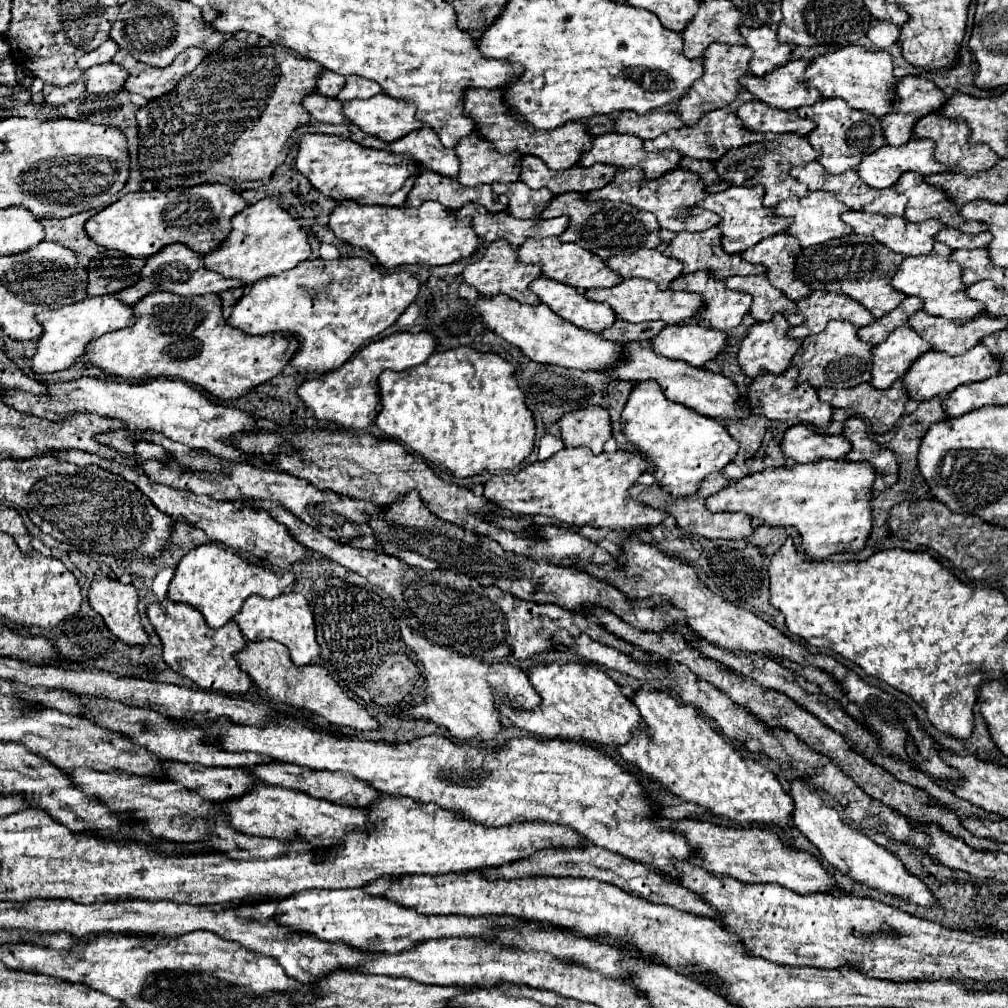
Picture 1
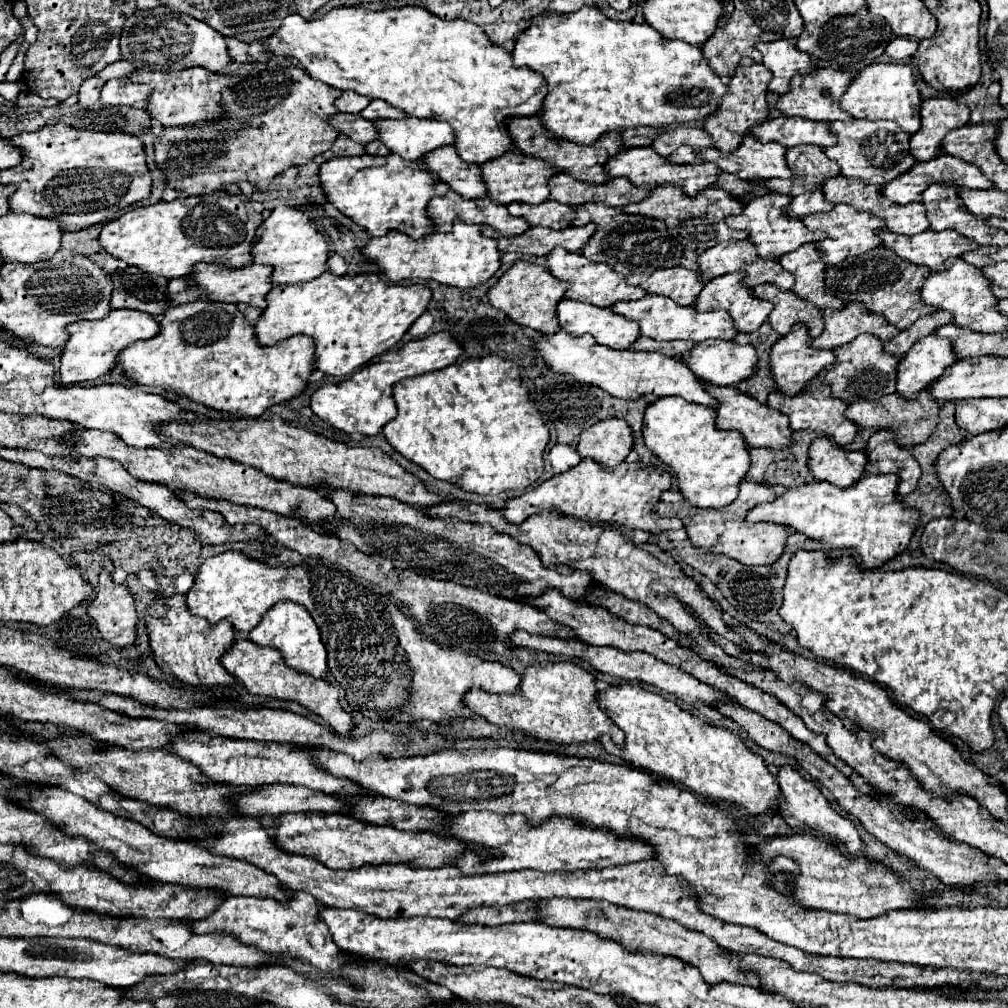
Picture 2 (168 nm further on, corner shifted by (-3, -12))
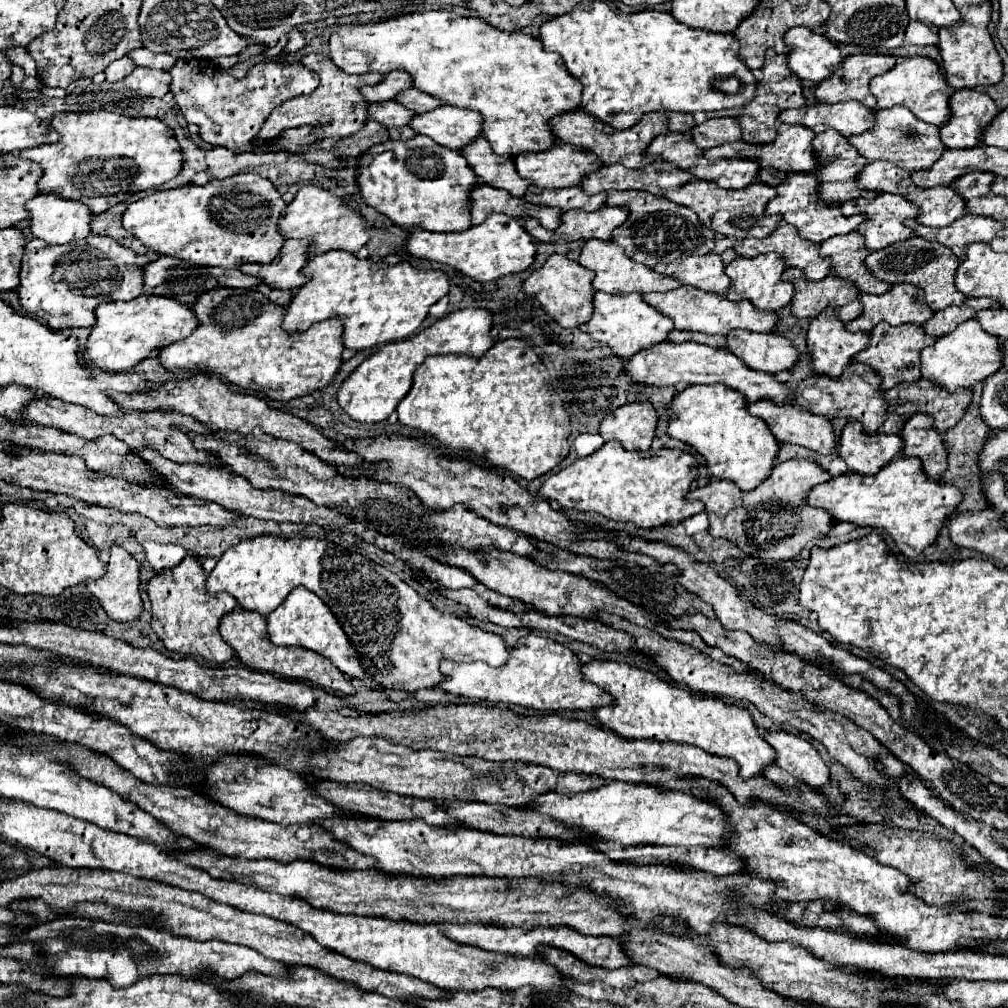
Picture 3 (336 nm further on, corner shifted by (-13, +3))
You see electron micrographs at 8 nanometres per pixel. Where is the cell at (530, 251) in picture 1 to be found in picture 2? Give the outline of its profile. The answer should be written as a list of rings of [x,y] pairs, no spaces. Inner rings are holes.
[[[555,248],[551,252],[551,256],[547,256],[547,260],[549,260],[549,272],[555,278],[565,280],[571,286],[567,290],[567,298],[571,298],[571,300],[589,302],[589,304],[595,304],[601,308],[611,308],[619,300],[639,300],[639,298],[647,296],[647,292],[643,288],[629,286],[625,282],[625,276],[619,276],[619,272],[611,270],[607,264],[591,262],[591,260],[583,258],[579,252],[567,252],[565,248]]]

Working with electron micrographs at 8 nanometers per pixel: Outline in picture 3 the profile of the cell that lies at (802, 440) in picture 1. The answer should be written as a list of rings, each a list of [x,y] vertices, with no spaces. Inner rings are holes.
[[[849,421],[841,431],[839,457],[843,457],[849,471],[877,473],[883,465],[887,465],[897,455],[901,455],[901,437],[897,437],[897,435],[867,435],[867,433],[863,433],[859,421]]]

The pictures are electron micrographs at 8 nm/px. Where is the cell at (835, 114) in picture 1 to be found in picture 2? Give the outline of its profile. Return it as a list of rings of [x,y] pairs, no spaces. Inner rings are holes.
[[[853,118],[851,122],[831,122],[831,132],[839,138],[839,144],[827,148],[827,156],[841,166],[841,174],[847,178],[859,178],[867,184],[887,184],[895,180],[901,172],[909,172],[917,162],[911,156],[909,148],[909,134],[903,132],[893,120],[859,120]]]

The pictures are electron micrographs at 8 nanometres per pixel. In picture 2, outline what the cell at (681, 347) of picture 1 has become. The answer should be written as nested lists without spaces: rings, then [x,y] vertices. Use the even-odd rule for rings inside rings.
[[[705,340],[695,344],[695,348],[691,350],[689,358],[683,358],[683,362],[703,380],[711,382],[713,386],[735,386],[751,376],[755,376],[755,368],[757,368],[757,350],[755,346],[747,344],[741,346],[737,342],[727,342],[727,340]]]

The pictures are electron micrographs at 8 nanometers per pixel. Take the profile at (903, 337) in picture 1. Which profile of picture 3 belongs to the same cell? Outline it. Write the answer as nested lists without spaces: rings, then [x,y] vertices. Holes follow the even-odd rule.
[[[977,319],[963,321],[949,335],[939,337],[933,345],[921,351],[921,377],[929,379],[941,389],[955,391],[957,387],[971,387],[977,381],[983,381],[1001,367],[1001,343],[997,337],[985,333]]]

